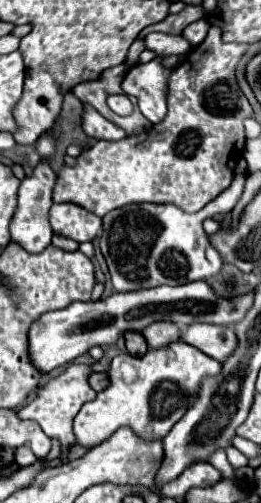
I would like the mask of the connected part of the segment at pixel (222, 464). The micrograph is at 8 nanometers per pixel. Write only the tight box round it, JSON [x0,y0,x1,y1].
[208,450,235,479]

